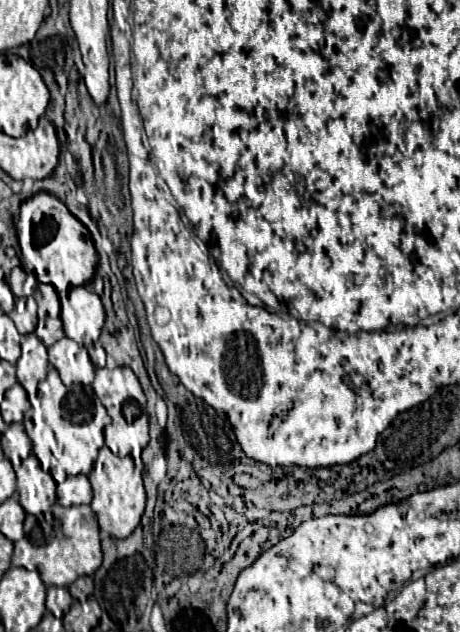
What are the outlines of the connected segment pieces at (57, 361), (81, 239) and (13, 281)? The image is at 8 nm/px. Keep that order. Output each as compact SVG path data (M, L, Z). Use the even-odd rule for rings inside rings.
M63 337L49 347L49 363L59 371L65 385L89 385L93 381L95 367L87 355L87 349L69 337Z
M37 193L31 199L23 201L20 207L19 221L17 221L17 237L19 237L22 264L28 272L33 272L36 275L39 282L37 289L41 285L51 285L51 277L47 273L47 263L55 269L55 273L59 273L61 287L65 285L65 289L69 289L69 287L85 287L87 289L86 286L79 285L87 285L93 279L93 273L95 273L95 267L97 267L97 261L95 261L97 251L95 251L89 229L79 219L75 219L69 213L69 209L57 197L53 197L51 193Z
M15 267L15 269L11 271L9 287L11 287L11 291L13 291L13 295L15 295L17 299L23 299L23 281L25 281L23 269L21 269L21 267Z

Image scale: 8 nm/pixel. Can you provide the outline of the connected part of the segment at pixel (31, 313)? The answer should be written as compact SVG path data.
M25 297L23 301L17 301L17 307L11 313L11 317L17 321L19 333L29 333L35 327L35 307L29 305L33 305L33 301L31 297Z

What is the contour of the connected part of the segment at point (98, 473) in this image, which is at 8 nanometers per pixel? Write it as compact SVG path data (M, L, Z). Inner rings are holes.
M103 447L88 477L93 490L91 509L97 513L101 531L107 531L111 537L125 539L139 525L139 519L145 511L143 473L135 469L131 457L117 457L109 447Z

